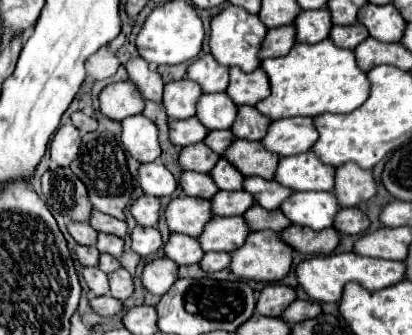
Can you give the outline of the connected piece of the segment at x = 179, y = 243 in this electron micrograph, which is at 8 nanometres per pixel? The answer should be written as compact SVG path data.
M170 234L170 240L164 246L164 254L178 266L190 266L202 260L204 250L200 248L198 238L190 238L184 234Z

